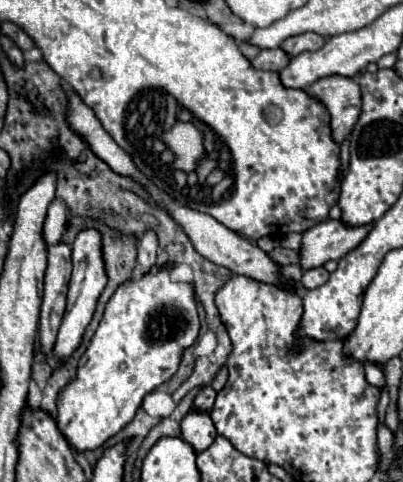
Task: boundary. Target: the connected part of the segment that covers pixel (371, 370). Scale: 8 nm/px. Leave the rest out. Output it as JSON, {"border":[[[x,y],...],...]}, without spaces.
{"border":[[[364,365],[364,369],[366,369],[366,379],[368,379],[372,385],[376,385],[376,387],[380,387],[380,389],[386,385],[382,369],[378,369],[376,365]]]}

